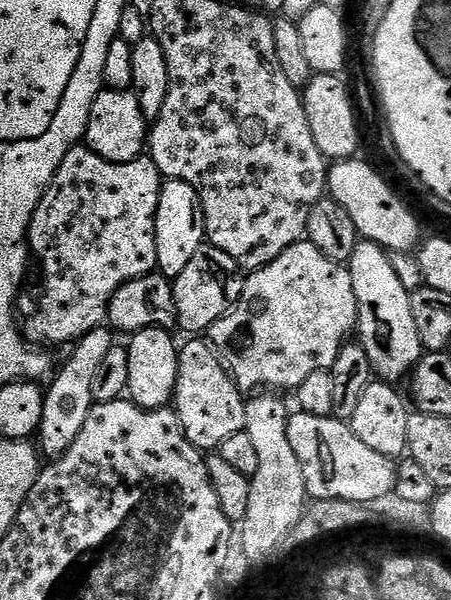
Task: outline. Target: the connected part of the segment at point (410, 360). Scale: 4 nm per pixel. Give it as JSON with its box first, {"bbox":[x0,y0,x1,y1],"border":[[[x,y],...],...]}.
{"bbox":[348,240,424,383],"border":[[[359,240],[356,251],[352,251],[350,256],[348,268],[358,304],[357,340],[364,347],[375,374],[383,381],[398,383],[424,356],[420,331],[416,331],[416,319],[412,319],[410,293],[404,283],[400,283],[390,262],[390,253],[375,241]]]}

